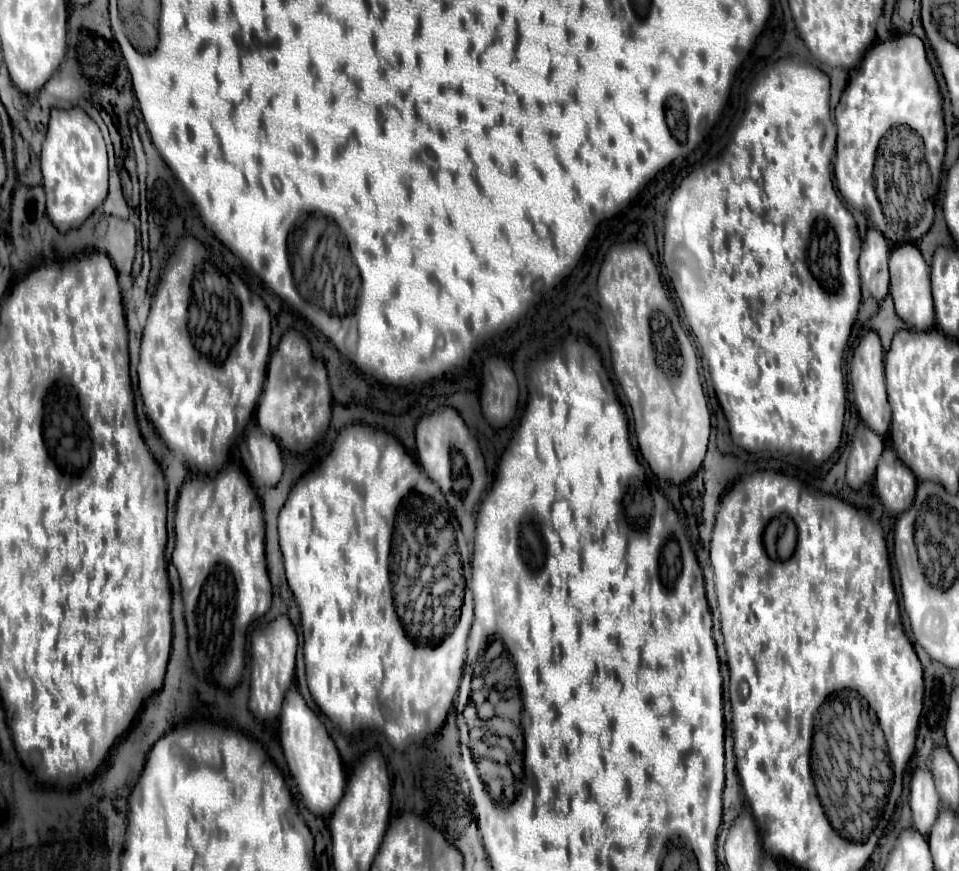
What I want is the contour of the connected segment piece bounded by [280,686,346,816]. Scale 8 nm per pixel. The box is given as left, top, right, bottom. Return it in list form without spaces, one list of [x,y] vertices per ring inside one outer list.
[[[296,686],[290,688],[288,700],[284,700],[284,712],[280,718],[280,742],[288,768],[302,794],[304,806],[316,816],[330,816],[336,810],[340,798],[344,796],[344,788],[346,788],[344,766],[324,724],[306,706]]]

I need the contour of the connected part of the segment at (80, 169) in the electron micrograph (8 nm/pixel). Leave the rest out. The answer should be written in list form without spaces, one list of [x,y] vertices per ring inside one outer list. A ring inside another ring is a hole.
[[[80,108],[52,110],[40,162],[44,174],[46,214],[50,222],[62,234],[80,228],[82,222],[102,206],[108,194],[108,158],[100,128]]]

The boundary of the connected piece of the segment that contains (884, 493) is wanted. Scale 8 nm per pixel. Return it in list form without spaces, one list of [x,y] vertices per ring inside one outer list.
[[[886,448],[884,456],[880,458],[878,472],[876,472],[876,490],[880,496],[880,502],[888,510],[890,516],[900,516],[906,512],[916,494],[916,478],[904,464],[900,464],[898,456]]]

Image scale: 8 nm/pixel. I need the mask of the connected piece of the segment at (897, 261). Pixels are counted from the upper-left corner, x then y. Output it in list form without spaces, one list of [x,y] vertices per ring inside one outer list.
[[[912,244],[898,246],[890,253],[890,296],[894,298],[896,314],[916,330],[932,330],[934,328],[934,306],[930,292],[930,272],[920,254],[920,250]]]

